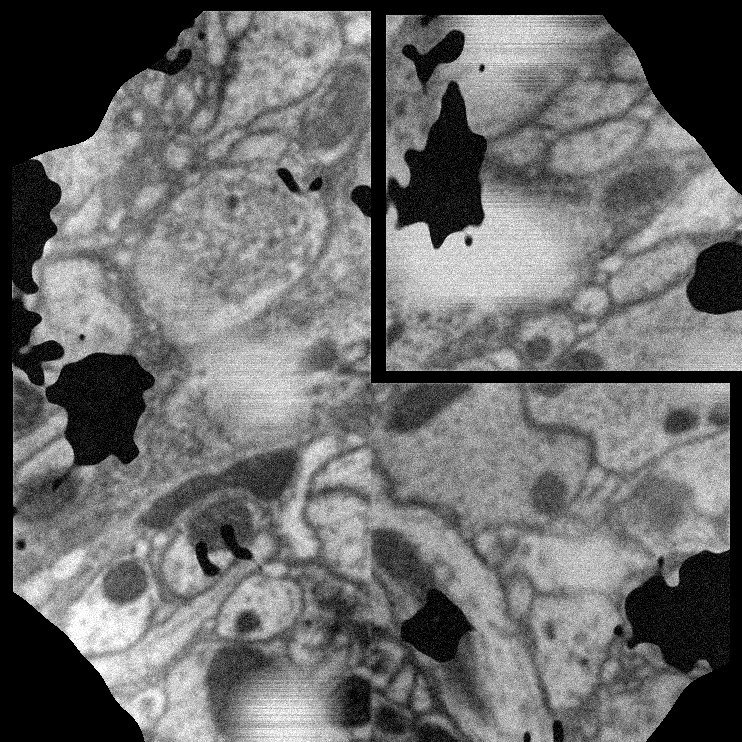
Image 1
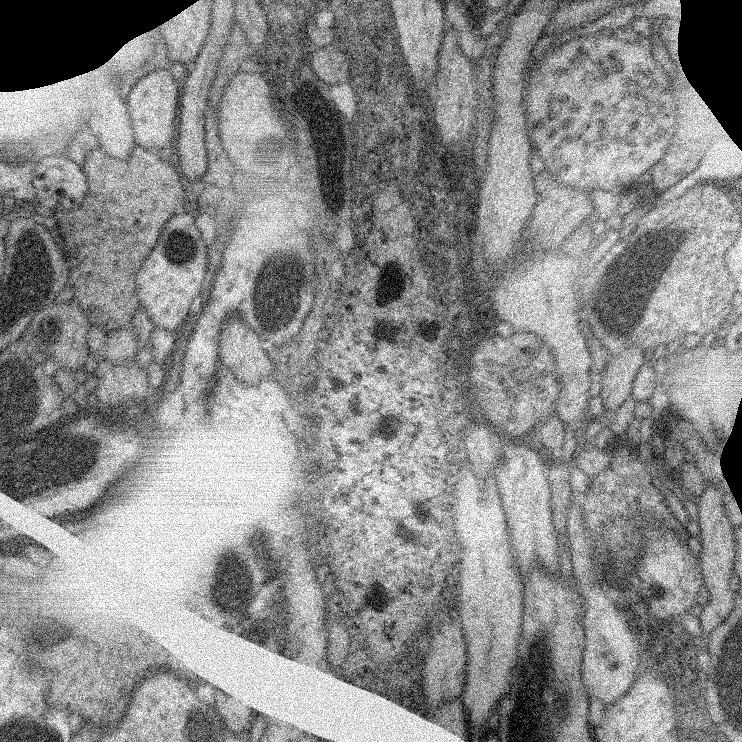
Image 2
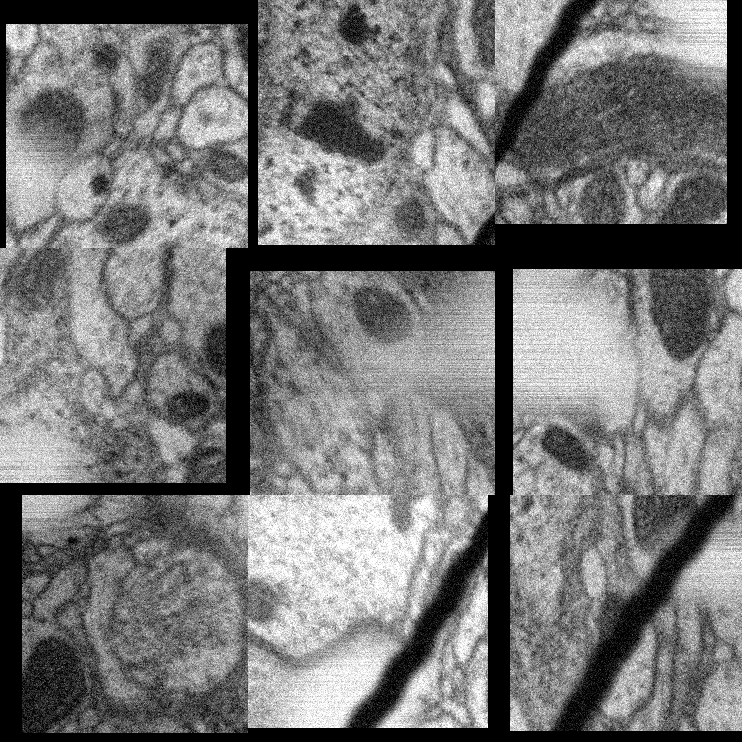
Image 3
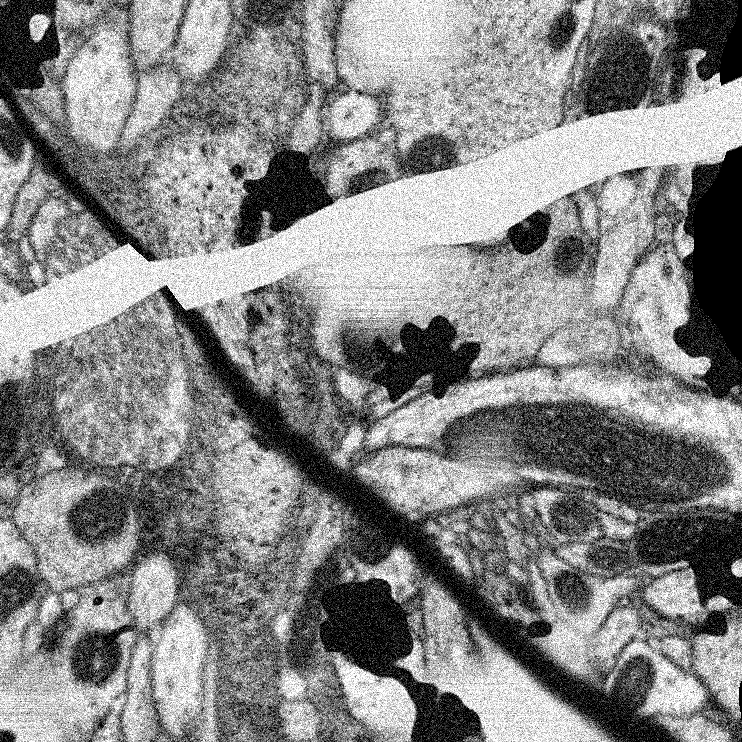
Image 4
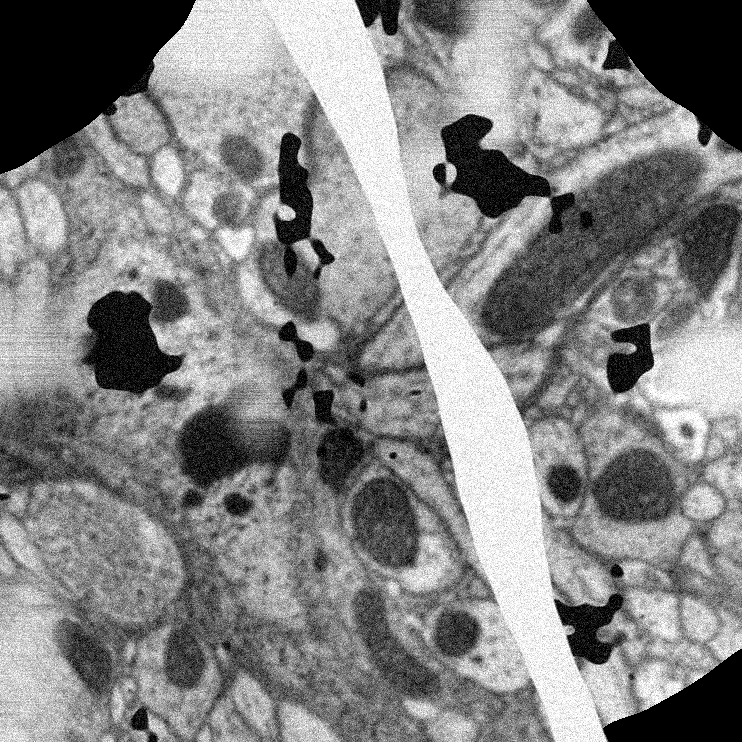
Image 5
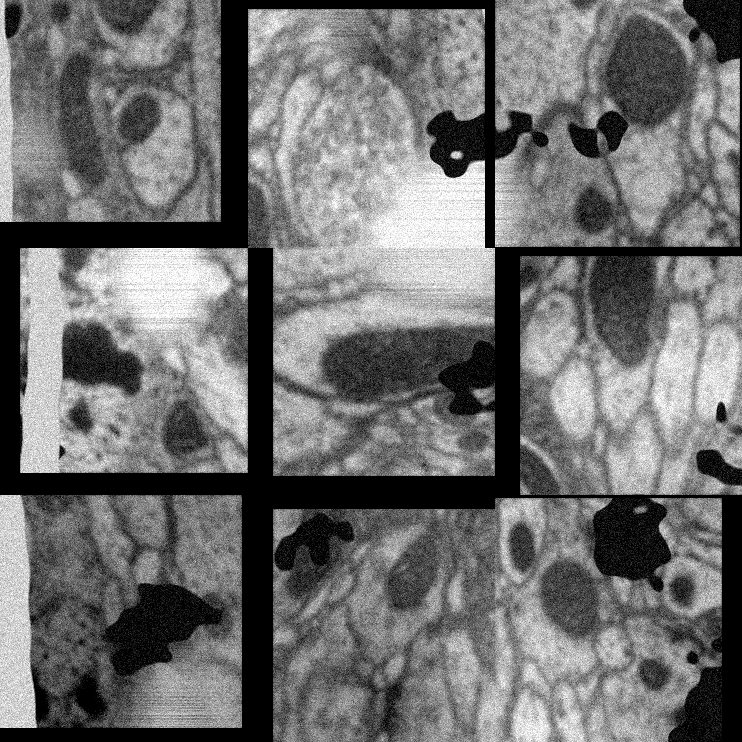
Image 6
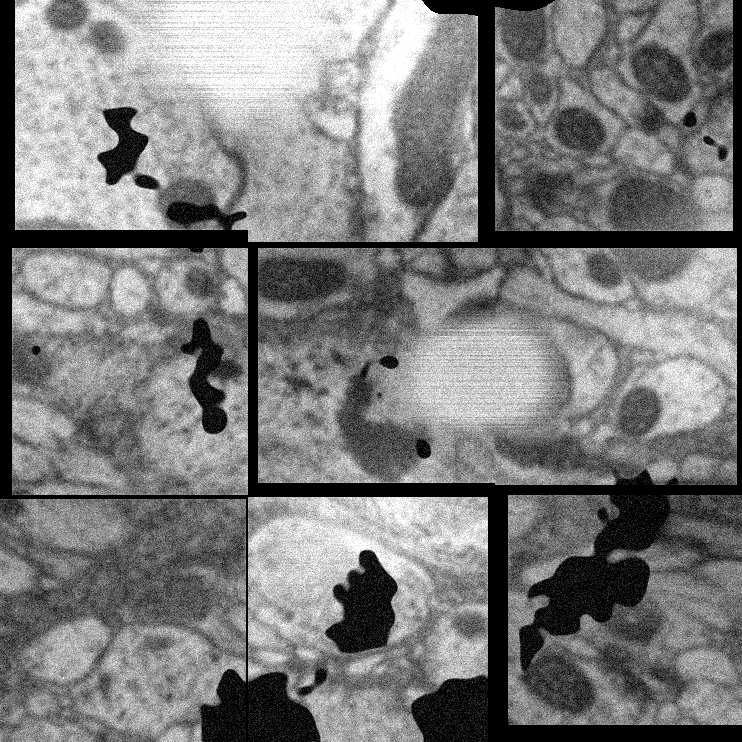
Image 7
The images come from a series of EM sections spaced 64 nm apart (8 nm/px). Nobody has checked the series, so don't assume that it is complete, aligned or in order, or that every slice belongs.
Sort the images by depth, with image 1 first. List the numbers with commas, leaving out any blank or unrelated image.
1, 7, 4, 5, 6, 3, 2

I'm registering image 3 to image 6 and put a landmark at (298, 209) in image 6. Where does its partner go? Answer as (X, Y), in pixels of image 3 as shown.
(113, 659)

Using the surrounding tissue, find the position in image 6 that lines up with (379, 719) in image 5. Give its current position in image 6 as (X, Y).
(43, 180)

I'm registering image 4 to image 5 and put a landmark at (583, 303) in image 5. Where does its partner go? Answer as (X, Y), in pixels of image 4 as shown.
(528, 479)

